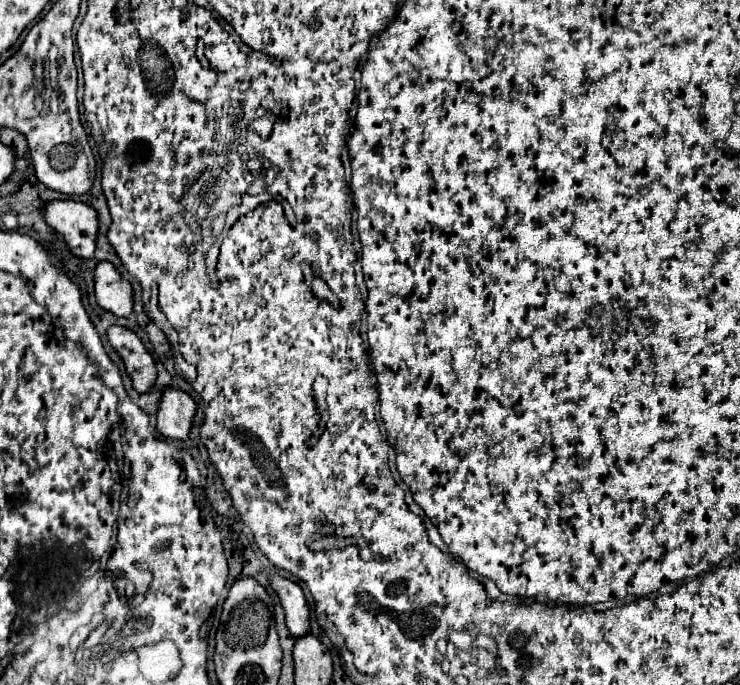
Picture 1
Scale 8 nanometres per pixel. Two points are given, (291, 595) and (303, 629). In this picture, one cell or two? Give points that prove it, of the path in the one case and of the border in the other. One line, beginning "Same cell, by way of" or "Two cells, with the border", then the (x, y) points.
Same cell, by way of (295, 612)

